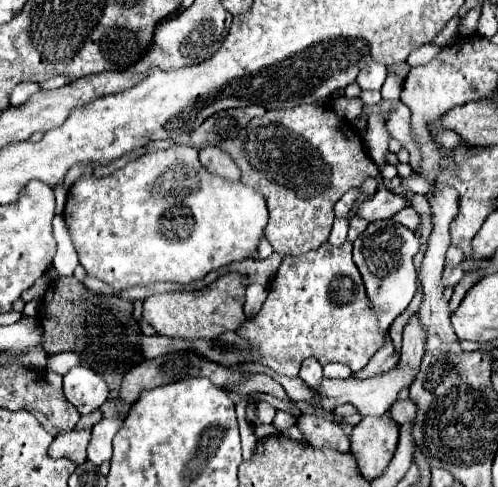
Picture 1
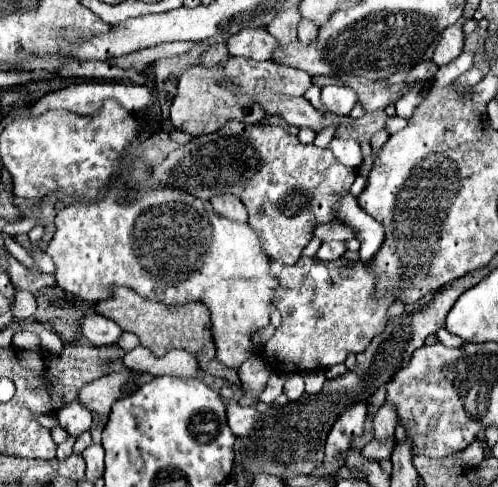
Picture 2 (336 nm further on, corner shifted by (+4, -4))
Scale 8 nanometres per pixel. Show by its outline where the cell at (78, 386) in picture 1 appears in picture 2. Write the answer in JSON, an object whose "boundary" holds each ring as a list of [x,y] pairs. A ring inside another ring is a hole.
{"boundary":[[[77,400],[71,402],[67,408],[61,408],[61,410],[57,412],[57,418],[59,418],[61,428],[65,428],[69,436],[79,436],[79,434],[83,434],[85,430],[89,430],[91,420],[93,420],[91,412],[89,412],[83,404],[79,404]]]}

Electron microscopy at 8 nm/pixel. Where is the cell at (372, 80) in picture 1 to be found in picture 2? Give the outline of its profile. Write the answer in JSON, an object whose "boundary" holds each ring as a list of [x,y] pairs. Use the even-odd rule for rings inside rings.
{"boundary":[[[325,86],[321,88],[321,104],[329,112],[349,114],[351,108],[357,104],[357,96],[347,86]]]}

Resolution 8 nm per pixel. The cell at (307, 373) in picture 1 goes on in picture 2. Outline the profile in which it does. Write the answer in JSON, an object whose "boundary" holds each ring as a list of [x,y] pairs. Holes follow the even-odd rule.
{"boundary":[[[289,374],[283,392],[289,400],[299,400],[303,394],[303,376],[301,374]]]}

